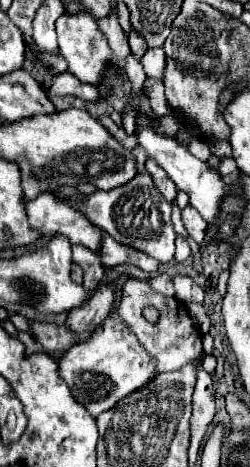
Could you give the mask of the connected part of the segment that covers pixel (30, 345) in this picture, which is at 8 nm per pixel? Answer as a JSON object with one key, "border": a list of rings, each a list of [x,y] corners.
{"border":[[[19,331],[17,334],[17,338],[25,345],[26,353],[28,355],[35,352],[45,352],[43,346],[41,346],[39,342],[32,339],[32,337],[26,332]]]}

